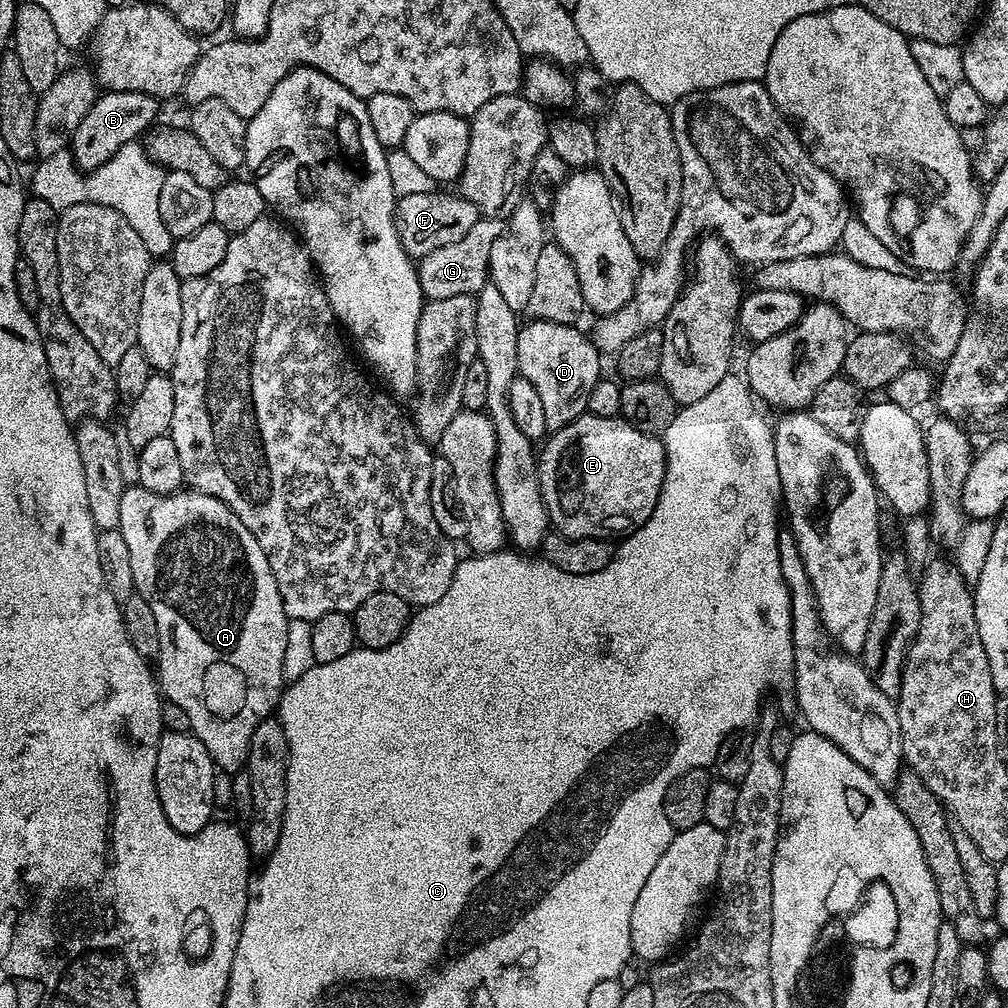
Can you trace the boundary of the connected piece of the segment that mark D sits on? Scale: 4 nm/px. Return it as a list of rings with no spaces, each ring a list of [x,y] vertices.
[[[535,318],[527,322],[529,324],[525,323],[518,334],[518,372],[528,379],[530,386],[534,386],[534,390],[538,390],[546,413],[546,426],[549,430],[555,430],[574,422],[579,416],[588,412],[590,390],[594,390],[596,383],[602,379],[602,372],[600,372],[602,354],[585,333],[583,336],[579,332],[579,327]]]

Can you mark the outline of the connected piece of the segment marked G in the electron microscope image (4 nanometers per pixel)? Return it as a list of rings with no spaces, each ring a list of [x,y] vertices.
[[[481,218],[470,226],[470,230],[458,242],[450,242],[450,246],[438,246],[438,250],[430,250],[430,254],[419,257],[418,273],[420,289],[428,300],[441,300],[455,296],[472,296],[480,291],[486,283],[488,263],[490,262],[490,246],[500,236],[502,224],[496,218]]]

